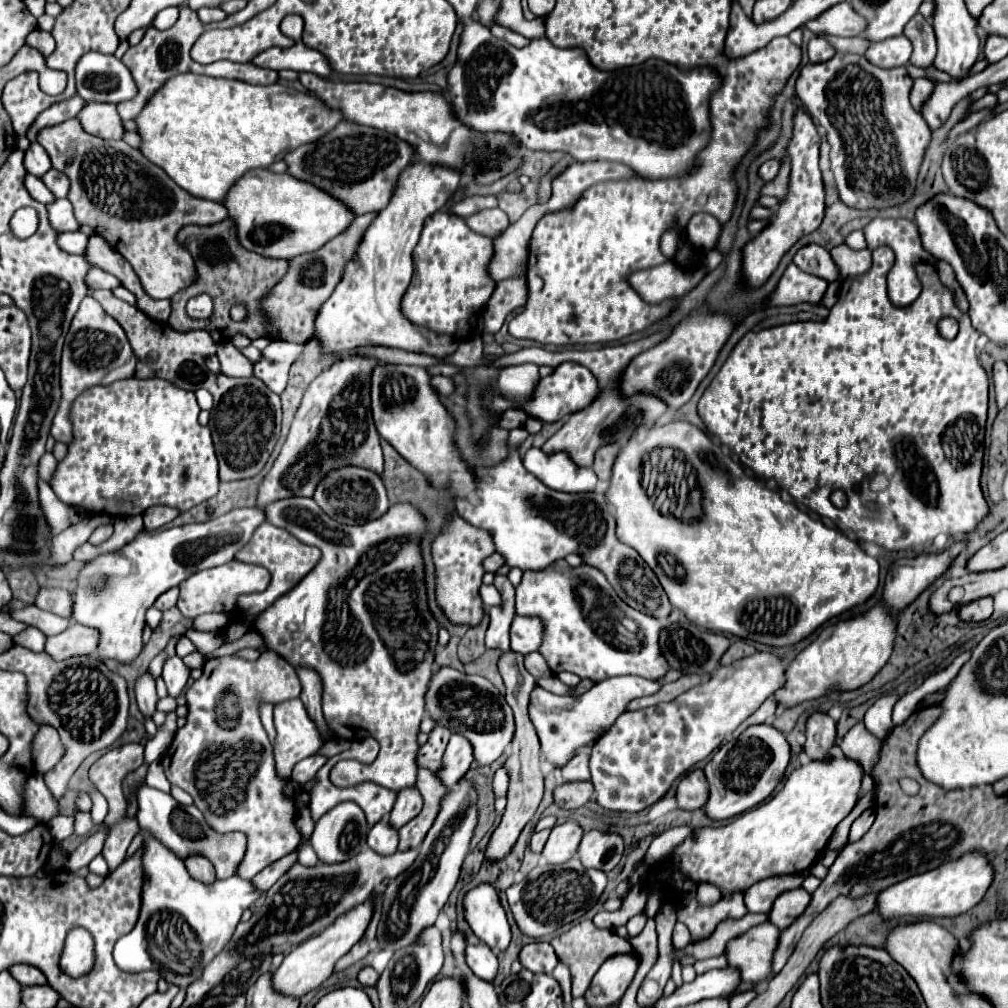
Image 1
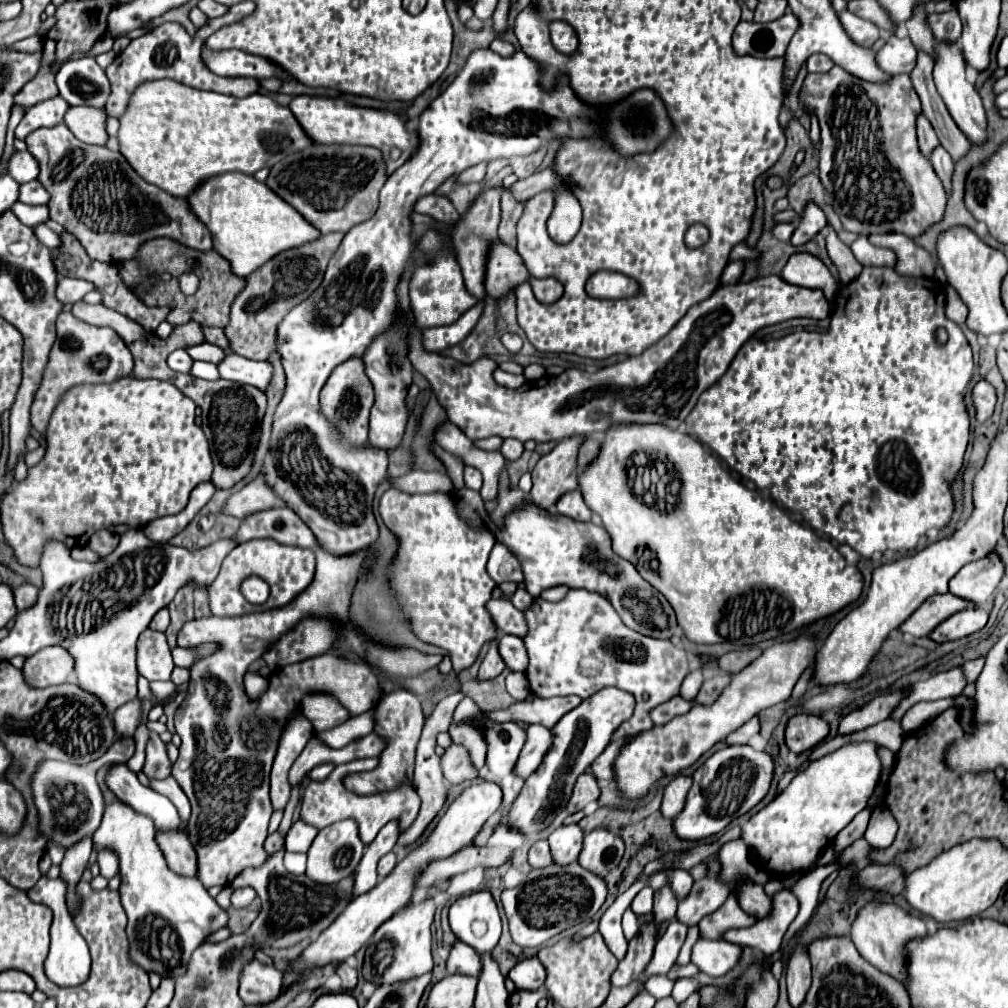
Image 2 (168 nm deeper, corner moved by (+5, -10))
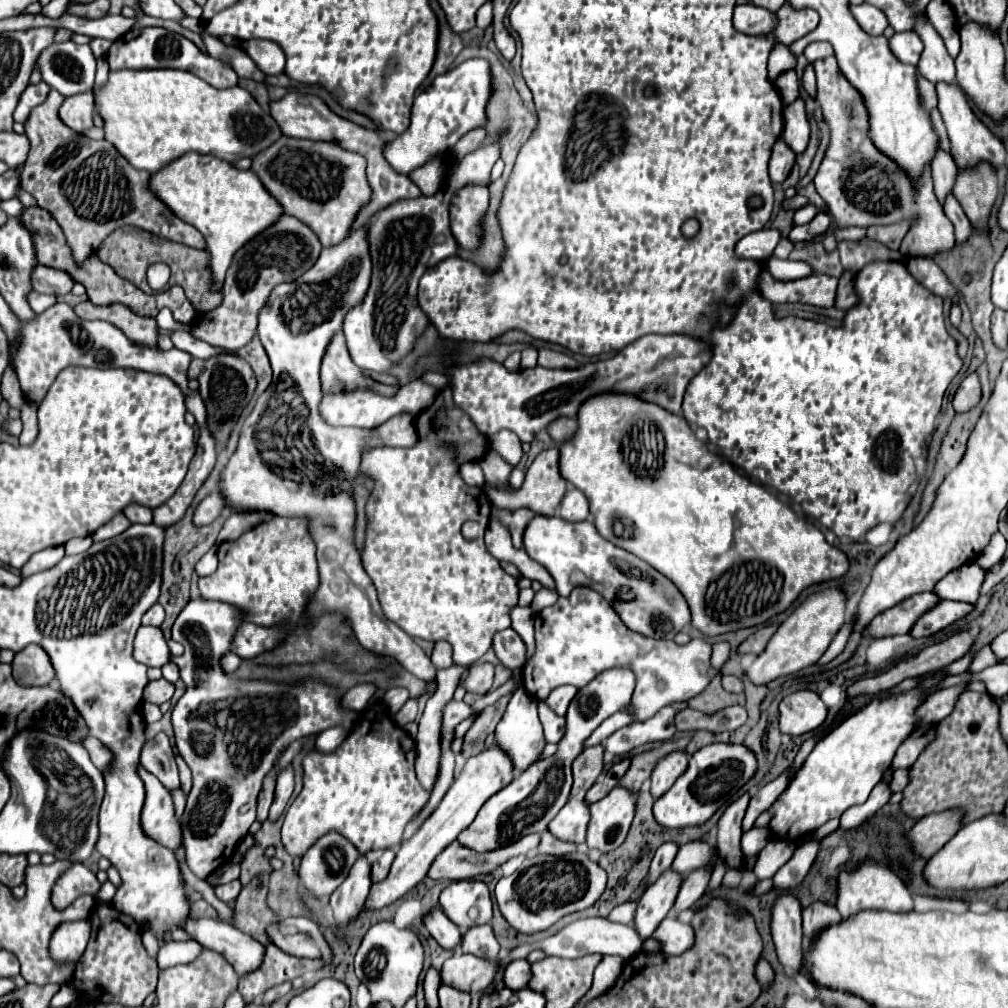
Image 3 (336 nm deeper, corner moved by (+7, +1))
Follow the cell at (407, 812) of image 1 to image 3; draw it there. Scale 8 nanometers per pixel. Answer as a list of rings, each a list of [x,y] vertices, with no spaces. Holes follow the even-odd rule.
[[[364,854],[358,856],[348,878],[330,896],[330,906],[334,910],[338,926],[346,926],[352,918],[356,918],[356,914],[362,910],[360,906],[368,896],[370,884],[370,858]]]

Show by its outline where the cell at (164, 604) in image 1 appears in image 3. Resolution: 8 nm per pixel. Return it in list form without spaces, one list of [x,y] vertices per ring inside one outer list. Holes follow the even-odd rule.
[[[154,604],[142,617],[142,625],[160,626],[164,622],[164,608],[160,604]]]

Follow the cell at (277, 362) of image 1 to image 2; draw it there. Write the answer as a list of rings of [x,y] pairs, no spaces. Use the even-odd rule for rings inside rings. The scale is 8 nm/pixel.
[[[226,351],[226,357],[218,363],[218,373],[222,379],[266,389],[272,377],[272,365],[268,361],[250,361]]]

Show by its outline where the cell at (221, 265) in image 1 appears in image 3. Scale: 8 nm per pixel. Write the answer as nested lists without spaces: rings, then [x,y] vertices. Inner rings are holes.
[[[122,226],[116,232],[112,232],[98,248],[96,252],[100,256],[102,262],[110,264],[116,274],[120,274],[120,278],[126,278],[128,282],[132,282],[134,286],[138,286],[144,292],[150,292],[150,286],[146,282],[146,270],[150,264],[156,262],[166,262],[172,268],[172,276],[168,286],[182,286],[186,296],[190,298],[192,306],[196,308],[196,312],[208,312],[214,310],[220,302],[222,302],[222,292],[220,290],[212,290],[212,270],[208,270],[208,262],[210,262],[210,254],[206,250],[196,250],[196,248],[188,248],[184,244],[178,242],[168,242],[156,234],[148,234],[146,230],[136,230],[132,226]]]

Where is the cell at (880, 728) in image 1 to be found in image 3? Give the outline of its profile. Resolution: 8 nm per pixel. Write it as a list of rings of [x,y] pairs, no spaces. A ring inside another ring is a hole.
[[[984,646],[984,648],[980,648],[978,652],[974,652],[972,664],[970,664],[968,670],[970,670],[970,672],[980,672],[980,670],[984,670],[984,668],[996,664],[996,662],[998,662],[998,658],[992,654],[990,646]]]

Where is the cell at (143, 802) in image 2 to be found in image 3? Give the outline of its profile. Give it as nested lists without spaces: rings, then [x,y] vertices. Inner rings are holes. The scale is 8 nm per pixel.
[[[86,738],[84,740],[84,746],[88,748],[88,752],[90,752],[90,760],[92,760],[92,764],[100,770],[100,772],[104,772],[104,770],[108,770],[108,766],[112,764],[112,758],[114,758],[114,754],[98,740],[98,738]]]

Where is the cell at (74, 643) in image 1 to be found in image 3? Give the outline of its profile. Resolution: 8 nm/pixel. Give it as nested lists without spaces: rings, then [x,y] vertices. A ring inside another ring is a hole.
[[[36,644],[16,652],[12,660],[12,674],[20,686],[44,686],[56,676],[56,672],[52,672],[52,660],[48,658],[48,652]]]

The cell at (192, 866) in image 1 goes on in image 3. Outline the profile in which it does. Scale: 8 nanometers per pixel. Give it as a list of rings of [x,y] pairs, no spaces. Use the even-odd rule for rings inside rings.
[[[138,766],[138,776],[146,786],[146,802],[142,808],[142,828],[158,844],[170,848],[172,852],[182,848],[182,828],[174,812],[174,802],[168,790],[160,786],[158,778]]]

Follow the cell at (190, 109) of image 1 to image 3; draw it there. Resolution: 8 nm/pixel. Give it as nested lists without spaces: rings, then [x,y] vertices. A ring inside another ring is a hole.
[[[118,70],[110,72],[108,82],[96,92],[96,108],[104,118],[106,140],[116,146],[116,150],[138,170],[156,174],[176,158],[198,152],[222,158],[226,162],[238,162],[246,156],[256,156],[260,150],[268,148],[272,142],[280,140],[284,134],[274,118],[262,110],[254,96],[240,86],[218,90],[208,82],[200,80],[192,72],[184,70]]]

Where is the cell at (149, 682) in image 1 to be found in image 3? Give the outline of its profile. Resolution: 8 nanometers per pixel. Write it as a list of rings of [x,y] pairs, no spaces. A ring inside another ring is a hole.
[[[164,732],[156,734],[154,740],[148,740],[144,744],[142,754],[140,754],[140,764],[148,772],[152,772],[168,790],[174,790],[180,786],[178,768],[174,762],[174,750]]]

